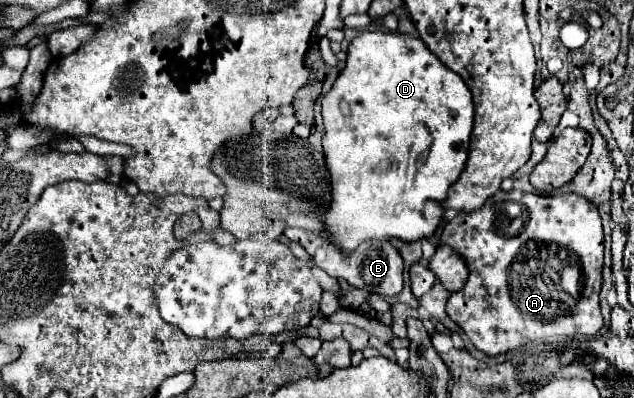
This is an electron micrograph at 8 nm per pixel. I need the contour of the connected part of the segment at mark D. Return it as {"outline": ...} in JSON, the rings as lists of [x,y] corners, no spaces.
{"outline":[[[363,31],[349,43],[345,69],[333,83],[331,91],[325,93],[325,97],[323,97],[323,123],[325,123],[323,151],[325,151],[327,169],[331,169],[331,185],[333,185],[331,209],[323,217],[319,217],[319,221],[323,223],[323,231],[337,245],[341,245],[345,253],[351,253],[359,243],[363,243],[367,239],[373,239],[373,241],[391,241],[391,239],[417,241],[417,239],[425,239],[425,237],[433,235],[445,215],[441,201],[447,197],[447,189],[455,183],[455,179],[459,177],[459,173],[463,171],[463,165],[467,161],[469,137],[471,137],[471,129],[473,129],[473,101],[471,101],[471,93],[469,93],[467,85],[463,85],[463,79],[457,73],[453,73],[451,69],[447,69],[447,65],[443,65],[439,61],[439,57],[435,57],[419,37],[413,37],[407,33],[389,33],[389,31]]]}

